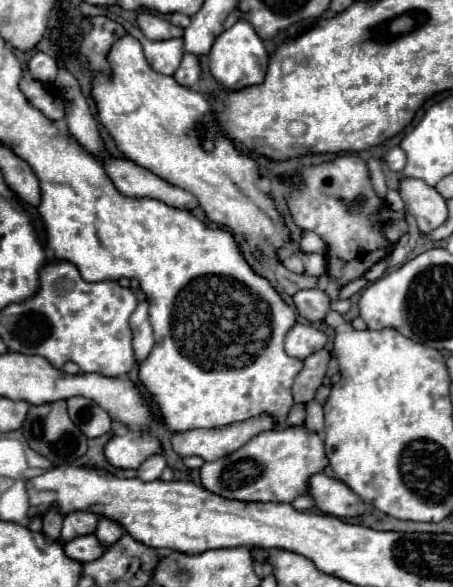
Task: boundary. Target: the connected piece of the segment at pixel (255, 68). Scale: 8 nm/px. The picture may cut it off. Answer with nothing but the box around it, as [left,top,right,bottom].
[209,20,269,92]

